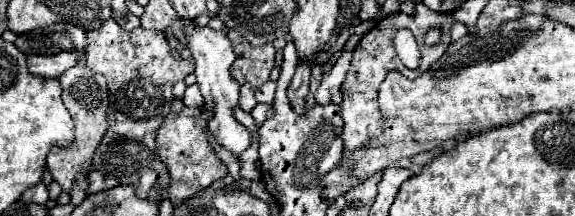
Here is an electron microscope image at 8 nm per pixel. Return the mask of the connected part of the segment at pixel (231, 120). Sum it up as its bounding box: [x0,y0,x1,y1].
[186,20,250,156]

